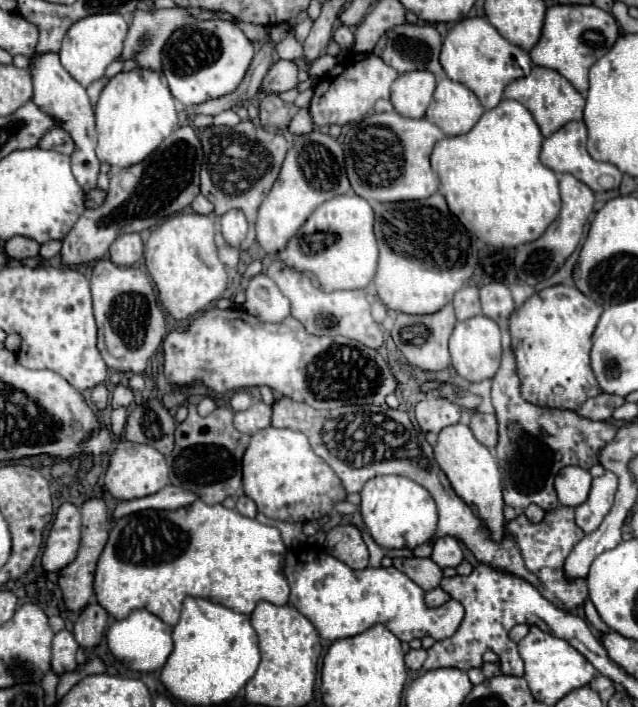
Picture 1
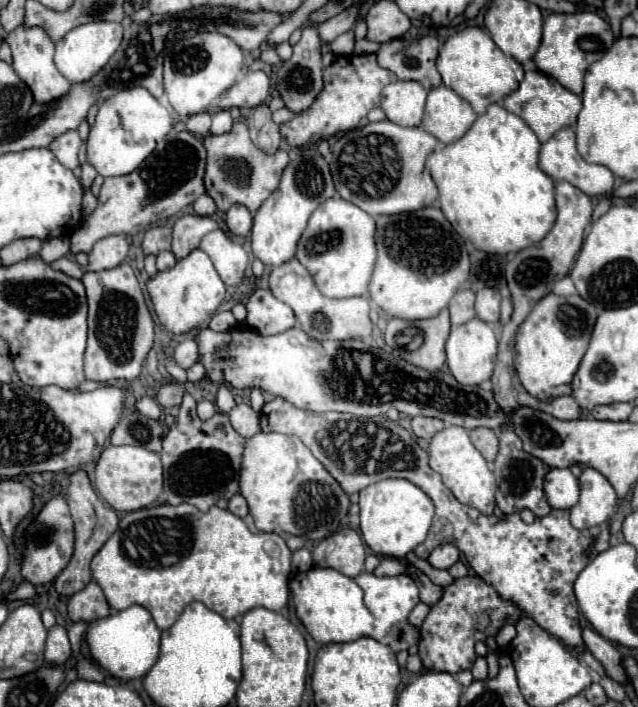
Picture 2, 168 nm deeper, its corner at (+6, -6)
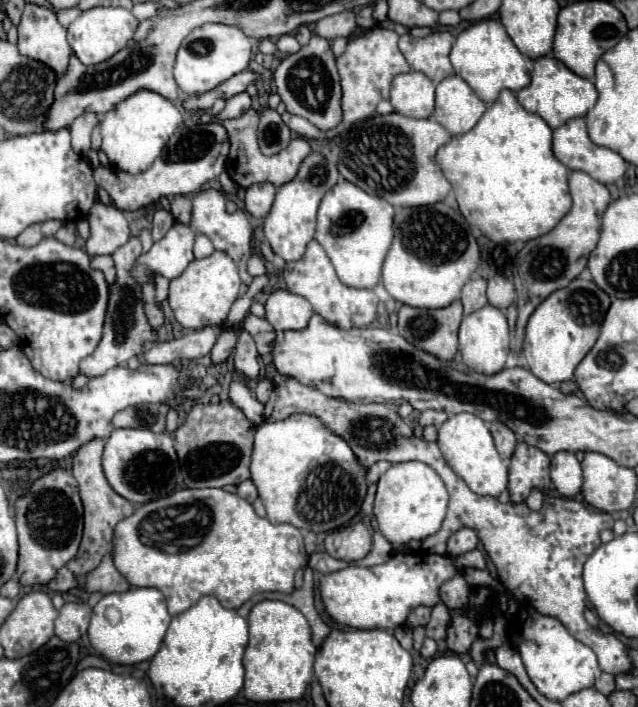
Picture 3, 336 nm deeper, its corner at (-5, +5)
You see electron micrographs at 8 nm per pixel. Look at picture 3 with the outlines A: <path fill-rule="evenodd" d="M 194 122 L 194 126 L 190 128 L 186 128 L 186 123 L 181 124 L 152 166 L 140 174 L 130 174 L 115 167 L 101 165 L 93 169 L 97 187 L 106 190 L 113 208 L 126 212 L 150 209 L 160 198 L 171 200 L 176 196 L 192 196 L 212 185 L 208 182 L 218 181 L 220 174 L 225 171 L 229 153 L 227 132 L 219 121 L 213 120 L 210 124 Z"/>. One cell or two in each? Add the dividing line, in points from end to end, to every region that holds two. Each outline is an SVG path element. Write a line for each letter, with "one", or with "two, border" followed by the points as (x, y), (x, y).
A: one

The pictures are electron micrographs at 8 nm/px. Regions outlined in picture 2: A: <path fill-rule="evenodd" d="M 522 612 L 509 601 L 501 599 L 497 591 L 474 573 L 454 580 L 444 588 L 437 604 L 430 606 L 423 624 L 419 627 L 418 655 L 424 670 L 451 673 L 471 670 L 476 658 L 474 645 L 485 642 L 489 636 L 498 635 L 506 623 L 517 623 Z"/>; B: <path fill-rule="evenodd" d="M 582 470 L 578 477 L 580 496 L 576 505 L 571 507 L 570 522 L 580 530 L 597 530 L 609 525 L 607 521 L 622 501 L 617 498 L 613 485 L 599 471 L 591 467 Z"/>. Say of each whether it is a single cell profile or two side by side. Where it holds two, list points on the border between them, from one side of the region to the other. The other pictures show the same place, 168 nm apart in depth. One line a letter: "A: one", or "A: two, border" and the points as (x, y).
A: one
B: one

